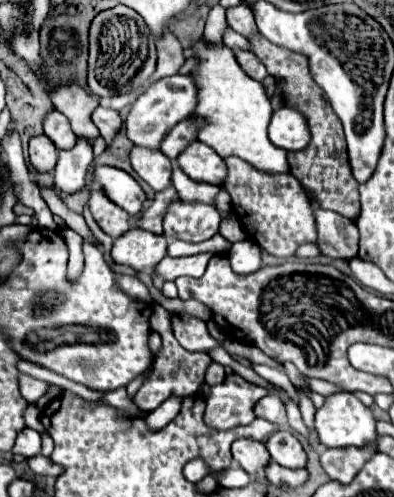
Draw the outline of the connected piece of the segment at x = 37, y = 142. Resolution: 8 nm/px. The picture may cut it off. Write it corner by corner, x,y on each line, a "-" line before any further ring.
39,135
29,141
29,159
31,159
31,165
39,173
51,173
55,169
57,157
59,157
59,153
57,153
53,141
49,141
49,137

